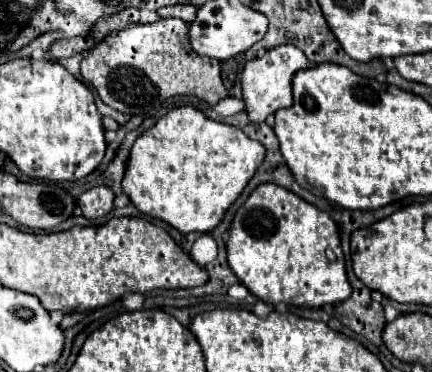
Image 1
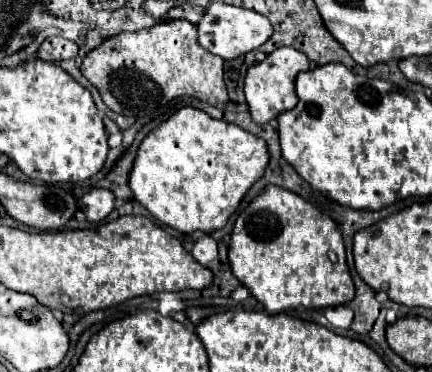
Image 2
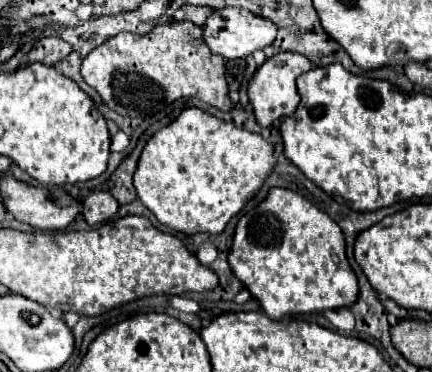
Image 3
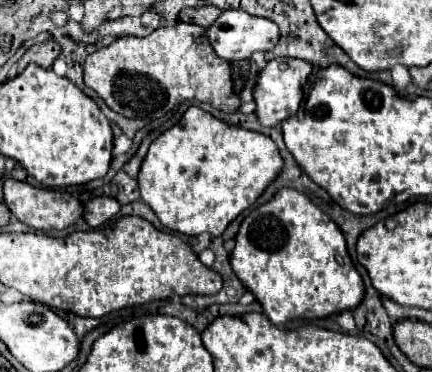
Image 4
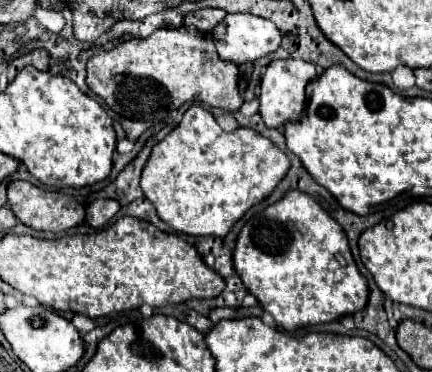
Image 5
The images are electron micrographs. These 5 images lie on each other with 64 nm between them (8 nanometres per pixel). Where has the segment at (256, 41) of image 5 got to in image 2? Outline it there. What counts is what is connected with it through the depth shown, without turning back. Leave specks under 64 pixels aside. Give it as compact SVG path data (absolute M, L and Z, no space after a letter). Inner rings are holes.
M220 2L210 4L206 8L202 22L198 24L198 44L202 48L206 48L208 52L224 58L224 60L234 60L238 56L248 54L250 50L260 48L270 36L272 36L270 20L266 20L264 16L260 16L248 8L240 8L240 6L232 6L232 4L220 4Z

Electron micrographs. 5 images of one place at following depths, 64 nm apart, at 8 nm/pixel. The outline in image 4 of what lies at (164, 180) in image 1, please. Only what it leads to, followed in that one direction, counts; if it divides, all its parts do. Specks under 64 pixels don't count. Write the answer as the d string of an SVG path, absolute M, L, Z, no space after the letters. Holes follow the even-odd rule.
M190 106L176 126L150 144L138 186L142 200L166 228L188 236L202 232L222 236L226 226L258 200L282 168L284 160L268 136L238 126L228 128L202 108Z

